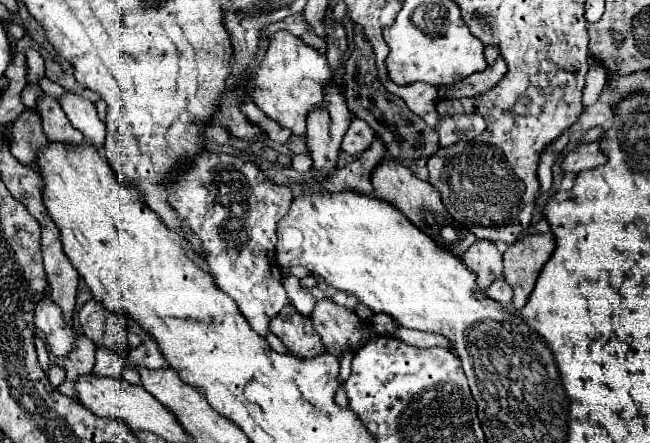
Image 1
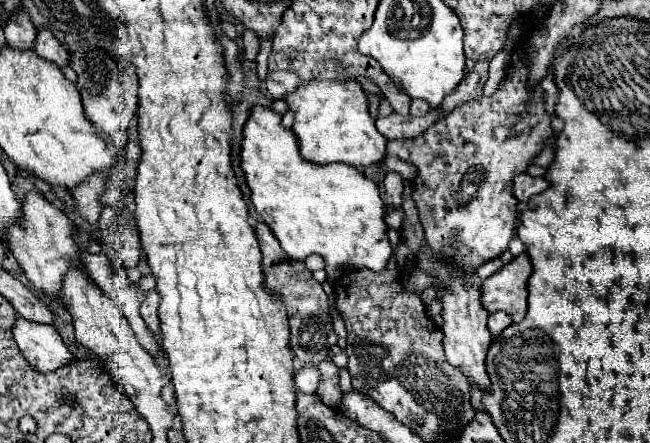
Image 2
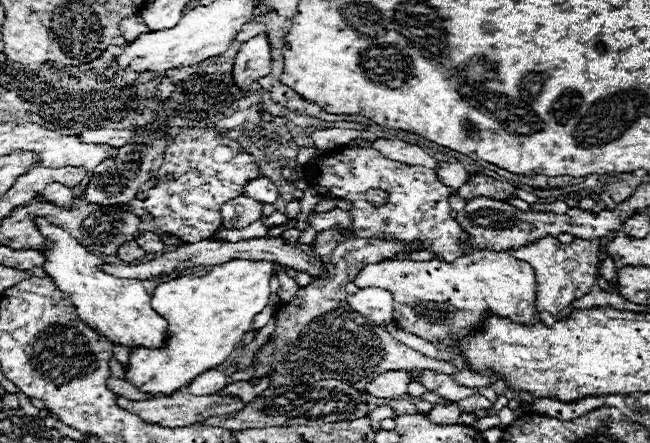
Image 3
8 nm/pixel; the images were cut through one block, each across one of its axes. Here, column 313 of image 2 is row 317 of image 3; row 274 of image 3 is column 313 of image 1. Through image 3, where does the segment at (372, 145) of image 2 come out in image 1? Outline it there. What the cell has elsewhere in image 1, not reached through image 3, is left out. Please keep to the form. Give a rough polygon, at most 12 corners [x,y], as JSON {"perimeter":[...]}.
{"perimeter":[[288,32],[254,78],[266,116],[304,136],[334,84],[326,56]]}

